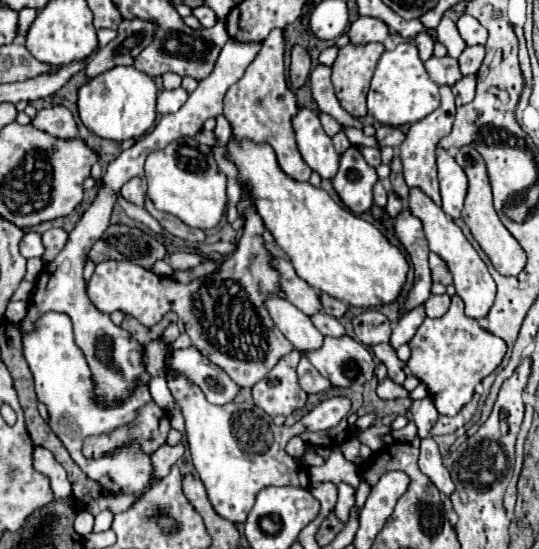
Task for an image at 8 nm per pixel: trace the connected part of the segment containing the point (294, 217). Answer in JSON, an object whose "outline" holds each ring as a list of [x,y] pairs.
{"outline":[[[230,141],[228,157],[240,171],[238,181],[250,185],[256,211],[266,229],[286,251],[298,277],[302,277],[310,287],[360,309],[388,305],[400,297],[410,265],[402,251],[372,223],[340,207],[324,189],[290,179],[278,167],[276,155],[268,145]]]}

